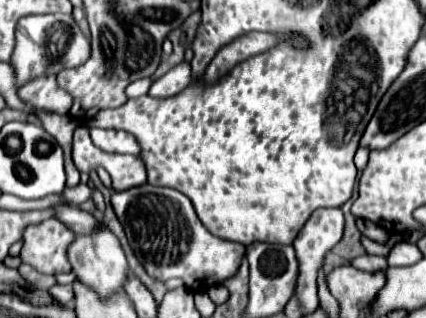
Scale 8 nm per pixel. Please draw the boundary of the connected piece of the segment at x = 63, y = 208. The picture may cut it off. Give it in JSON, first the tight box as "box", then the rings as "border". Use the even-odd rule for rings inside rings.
{"box":[54,205,98,235],"border":[[[56,205],[56,215],[54,215],[58,221],[62,221],[68,229],[72,229],[76,235],[82,235],[82,233],[92,233],[92,229],[98,225],[98,221],[78,209],[78,207],[70,207],[70,205]]]}

